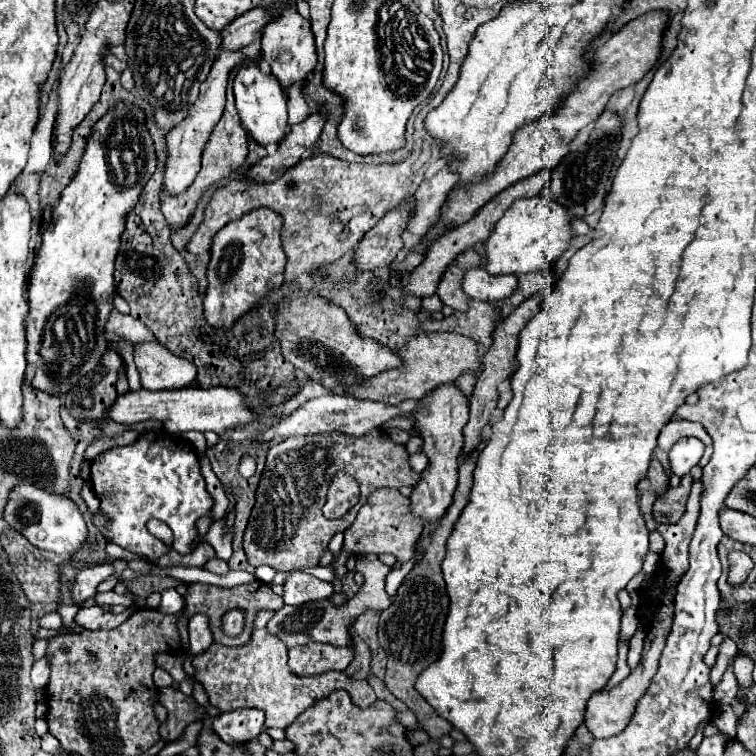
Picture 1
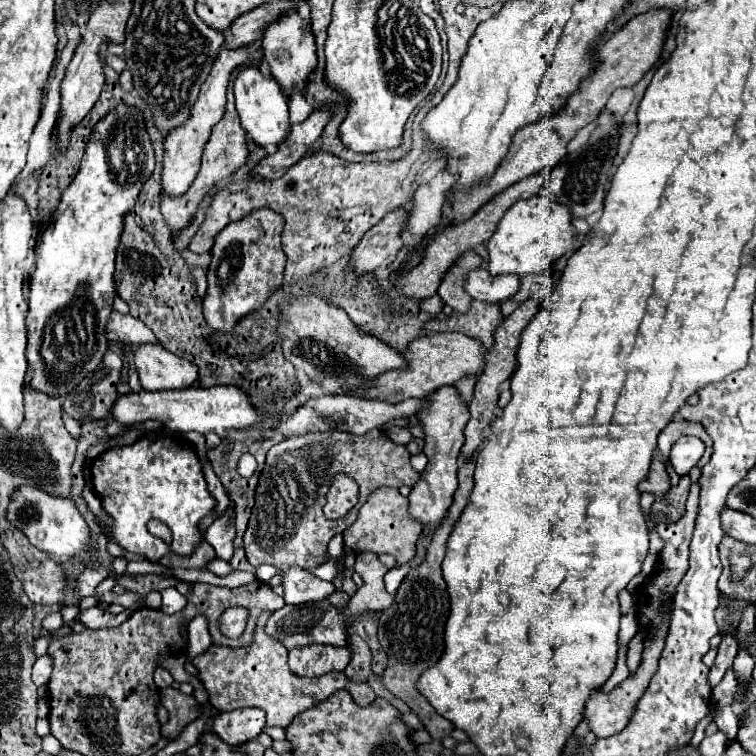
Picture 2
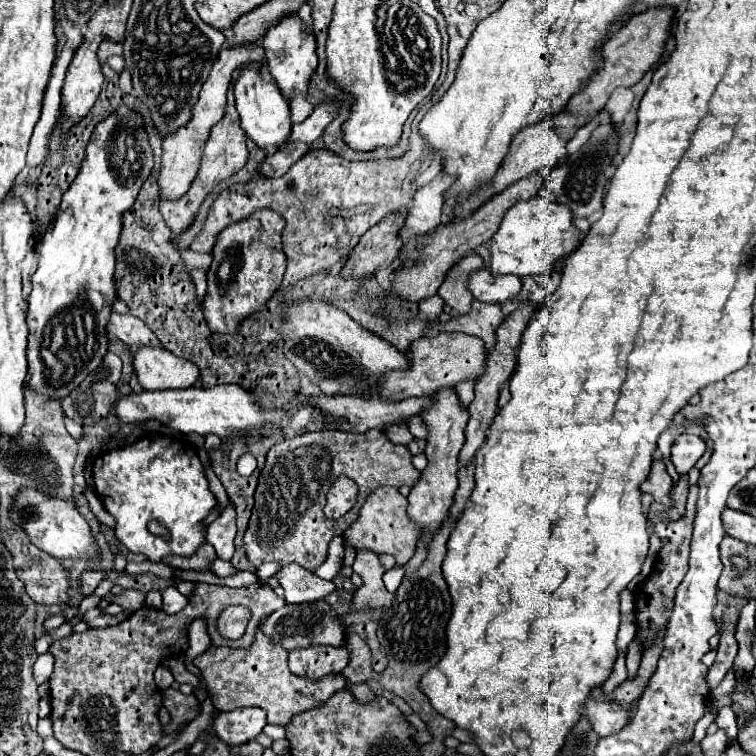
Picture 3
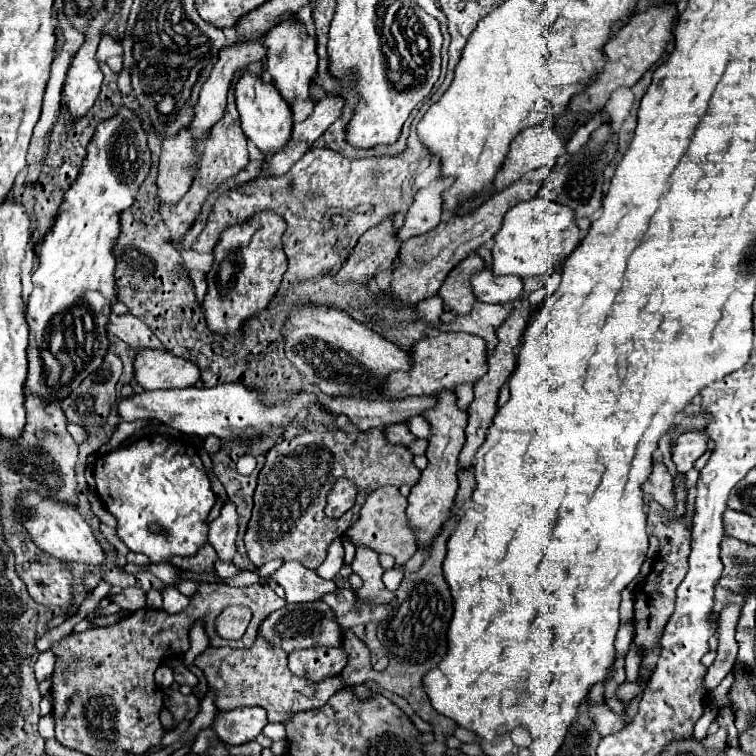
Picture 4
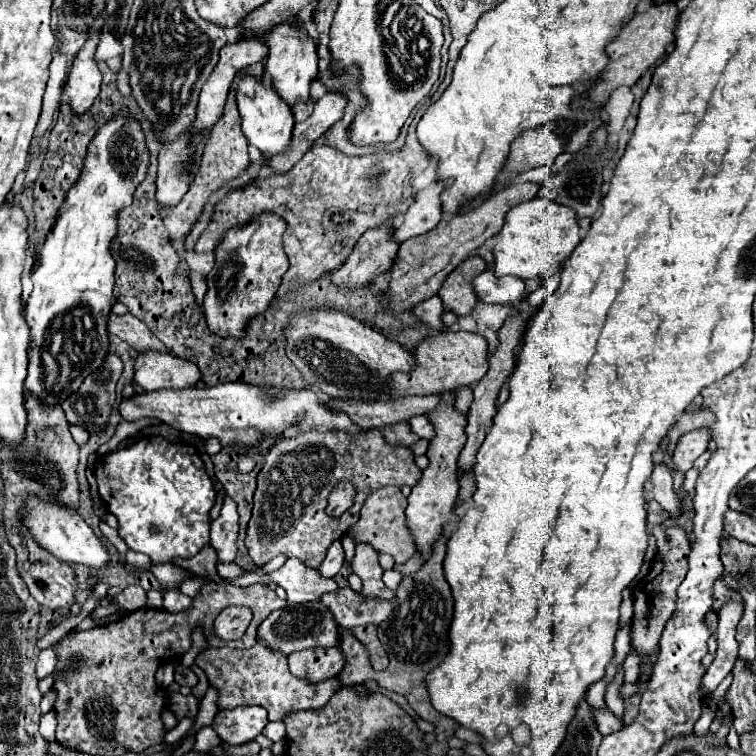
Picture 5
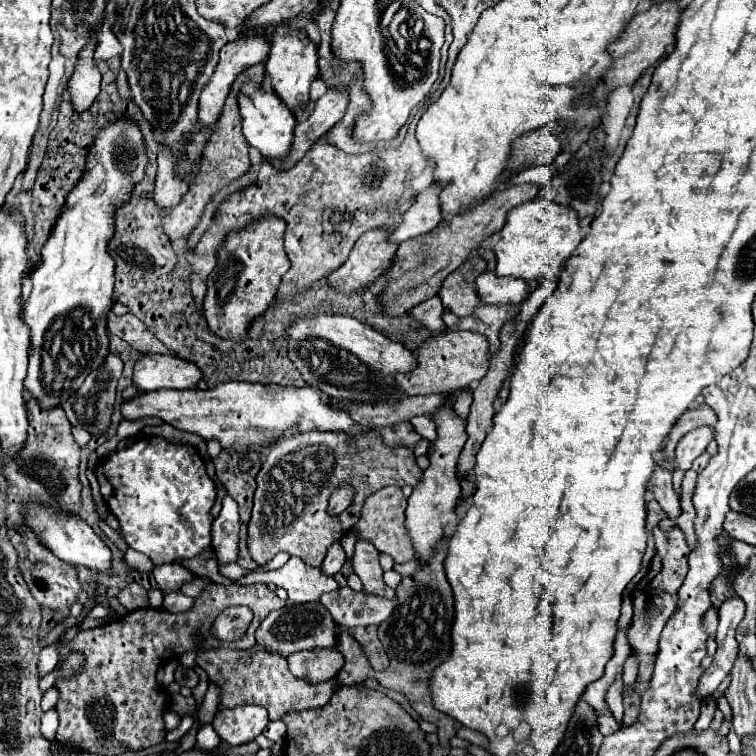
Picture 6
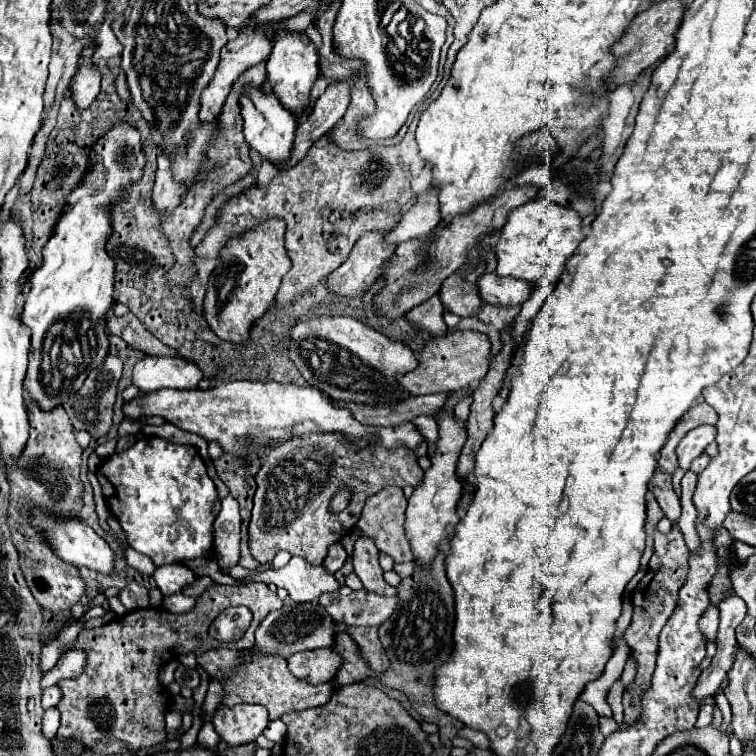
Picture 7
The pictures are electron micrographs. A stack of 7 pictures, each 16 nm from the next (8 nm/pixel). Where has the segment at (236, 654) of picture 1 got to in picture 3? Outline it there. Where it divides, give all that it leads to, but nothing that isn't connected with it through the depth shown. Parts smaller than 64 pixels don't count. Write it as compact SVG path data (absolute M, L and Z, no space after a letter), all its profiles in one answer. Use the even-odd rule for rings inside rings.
M268 614L260 618L256 638L250 648L224 648L224 646L210 646L204 654L194 658L194 666L200 670L202 680L206 682L208 694L212 696L212 704L220 712L244 708L244 706L258 706L266 710L268 724L286 726L296 714L304 712L306 708L316 708L322 704L324 698L332 696L336 690L350 690L356 702L368 704L374 700L374 692L368 688L368 684L350 684L342 674L328 674L320 680L308 680L294 676L288 670L286 662L286 650L268 638L262 632L262 624L266 622Z

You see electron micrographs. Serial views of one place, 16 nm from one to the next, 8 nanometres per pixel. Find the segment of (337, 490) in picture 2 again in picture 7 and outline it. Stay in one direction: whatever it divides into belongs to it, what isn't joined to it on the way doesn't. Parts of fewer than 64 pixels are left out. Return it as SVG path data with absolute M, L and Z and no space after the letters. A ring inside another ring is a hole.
M342 488L334 494L334 498L330 500L330 510L332 512L342 512L348 504L350 504L350 498L352 498L352 492L348 488Z

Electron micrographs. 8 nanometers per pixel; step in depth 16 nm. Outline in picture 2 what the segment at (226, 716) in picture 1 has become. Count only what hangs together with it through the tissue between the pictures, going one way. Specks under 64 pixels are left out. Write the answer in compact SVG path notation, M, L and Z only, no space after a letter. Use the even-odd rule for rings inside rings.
M240 708L232 712L220 712L214 716L212 730L226 742L226 744L244 744L254 740L266 722L266 714L260 708Z

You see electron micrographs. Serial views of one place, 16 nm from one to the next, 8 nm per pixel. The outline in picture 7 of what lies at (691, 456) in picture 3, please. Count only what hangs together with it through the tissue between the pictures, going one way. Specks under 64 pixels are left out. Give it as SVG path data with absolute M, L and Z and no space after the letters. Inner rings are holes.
M698 426L690 430L680 444L676 446L676 456L678 456L678 468L688 470L692 460L704 452L704 448L714 440L714 426Z

